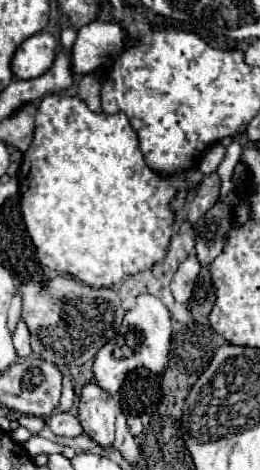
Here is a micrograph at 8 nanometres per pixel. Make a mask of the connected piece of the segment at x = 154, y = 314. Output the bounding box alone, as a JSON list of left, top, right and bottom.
[92,294,172,394]

